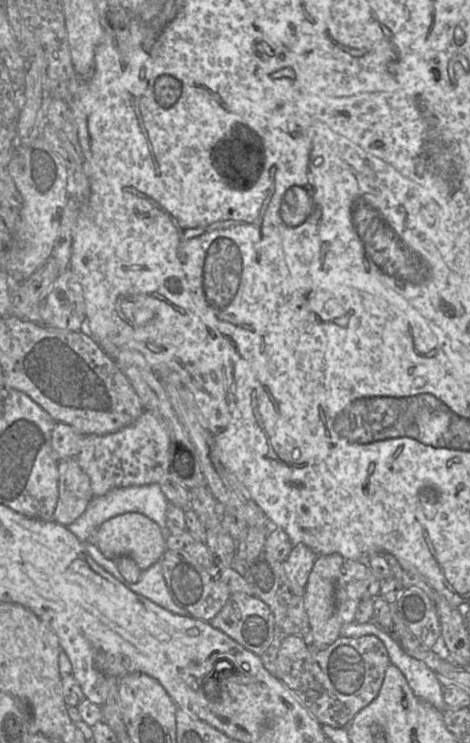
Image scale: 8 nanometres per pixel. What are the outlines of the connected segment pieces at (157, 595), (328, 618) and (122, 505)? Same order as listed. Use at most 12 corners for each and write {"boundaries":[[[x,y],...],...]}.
{"boundaries":[[[160,560],[135,583],[116,580],[172,613],[192,617],[172,599]],[[319,555],[309,575],[304,607],[311,632],[325,649],[344,626],[335,586],[346,560]],[[160,484],[116,488],[94,497],[66,526],[82,543],[120,514],[153,520],[167,537]]]}

